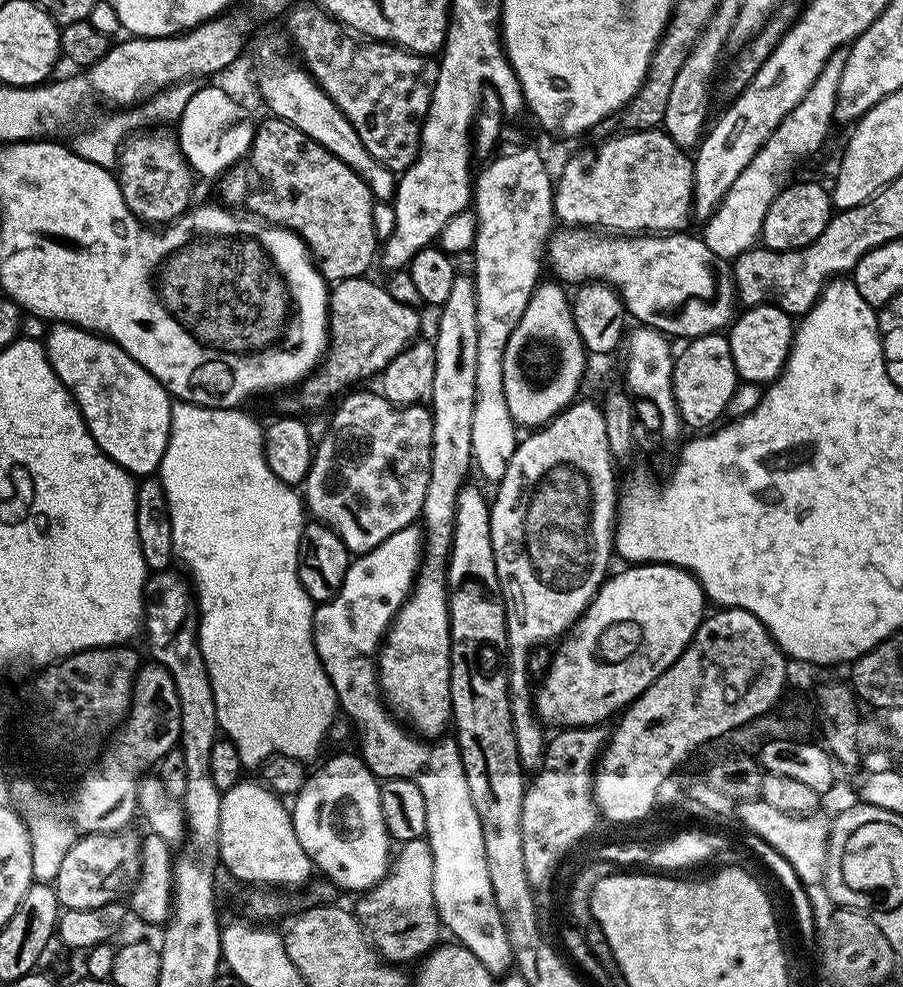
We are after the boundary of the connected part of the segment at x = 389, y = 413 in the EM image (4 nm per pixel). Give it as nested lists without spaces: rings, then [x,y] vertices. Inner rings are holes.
[[[373,390],[373,392],[351,392],[349,391],[343,397],[345,400],[337,406],[336,413],[327,421],[327,432],[320,444],[315,445],[312,454],[312,465],[302,485],[302,500],[313,521],[319,522],[331,528],[333,532],[338,533],[340,541],[348,548],[349,553],[359,554],[374,550],[374,546],[378,546],[383,540],[390,538],[390,534],[409,527],[415,521],[412,519],[415,516],[417,519],[423,513],[426,486],[428,485],[428,471],[432,461],[432,413],[424,406],[397,406],[391,404],[376,390]]]

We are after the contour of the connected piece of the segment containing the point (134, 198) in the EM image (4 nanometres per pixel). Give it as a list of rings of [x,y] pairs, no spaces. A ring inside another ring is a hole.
[[[160,128],[144,131],[148,132],[144,132],[136,137],[133,135],[123,145],[118,157],[116,177],[126,206],[139,220],[144,221],[149,226],[167,226],[177,220],[179,216],[183,216],[193,203],[192,188],[196,178],[188,165],[188,160],[185,159],[181,151],[179,139],[173,133],[171,135],[168,132],[164,132],[168,130]]]

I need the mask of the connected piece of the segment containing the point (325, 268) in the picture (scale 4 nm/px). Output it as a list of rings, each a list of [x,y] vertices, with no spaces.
[[[268,118],[265,124],[261,123],[256,129],[256,137],[252,140],[248,155],[219,177],[218,184],[219,199],[225,205],[236,210],[249,208],[244,210],[270,224],[277,224],[279,228],[288,228],[299,236],[307,245],[309,253],[318,261],[320,274],[325,281],[339,282],[346,278],[364,276],[367,268],[377,259],[376,220],[372,217],[374,197],[367,182],[350,166],[346,166],[346,162],[330,154],[330,150],[285,120]]]

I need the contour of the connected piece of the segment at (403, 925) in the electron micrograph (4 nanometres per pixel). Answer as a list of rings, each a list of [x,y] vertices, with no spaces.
[[[427,839],[403,841],[400,853],[395,853],[394,863],[391,865],[387,876],[383,876],[373,888],[359,897],[360,900],[354,907],[354,912],[362,921],[367,935],[377,952],[385,960],[397,965],[407,965],[407,960],[419,961],[426,956],[437,944],[441,943],[442,925],[440,915],[434,902],[434,862],[432,861],[432,851]]]

